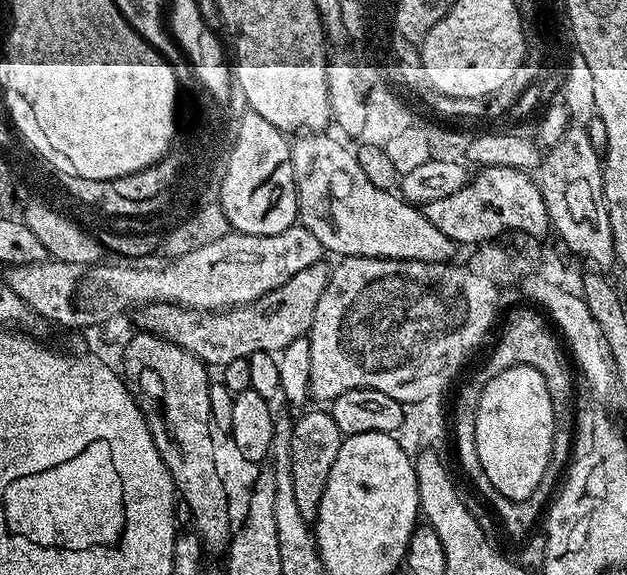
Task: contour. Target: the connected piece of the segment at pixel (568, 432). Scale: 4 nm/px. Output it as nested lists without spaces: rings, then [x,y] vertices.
[[[528,308],[530,309],[516,309],[509,315],[508,326],[505,327],[500,342],[493,347],[492,354],[489,355],[488,362],[484,365],[483,376],[485,378],[494,377],[515,365],[529,365],[534,367],[534,371],[542,371],[546,379],[546,387],[550,391],[556,420],[556,430],[552,440],[552,460],[548,466],[548,477],[554,479],[556,476],[559,478],[565,472],[574,453],[574,414],[572,415],[572,373],[574,375],[574,369],[570,364],[569,354],[561,338],[554,332],[549,318],[535,308]]]

